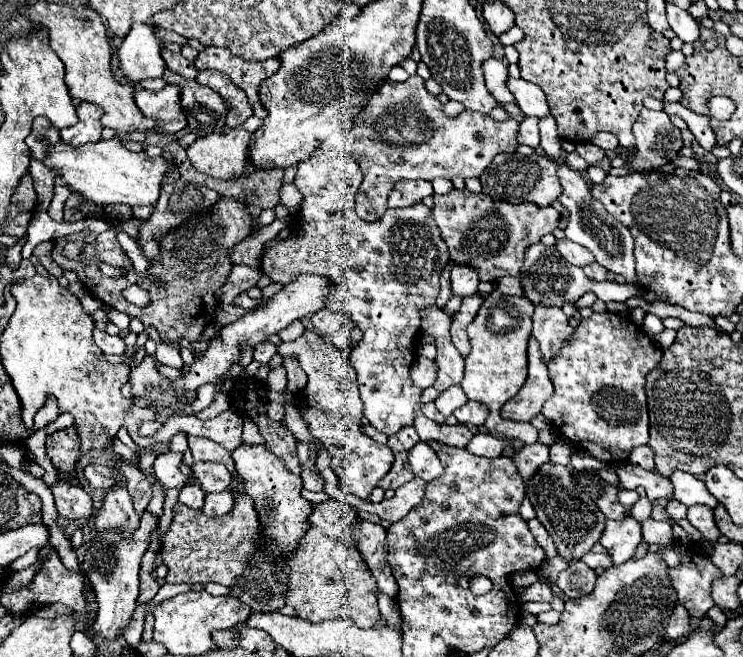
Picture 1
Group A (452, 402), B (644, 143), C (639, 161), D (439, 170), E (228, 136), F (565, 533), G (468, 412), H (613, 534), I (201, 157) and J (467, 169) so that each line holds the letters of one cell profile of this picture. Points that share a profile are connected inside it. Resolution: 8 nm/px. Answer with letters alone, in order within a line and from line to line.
A
B C
D J
E I
F
G
H

